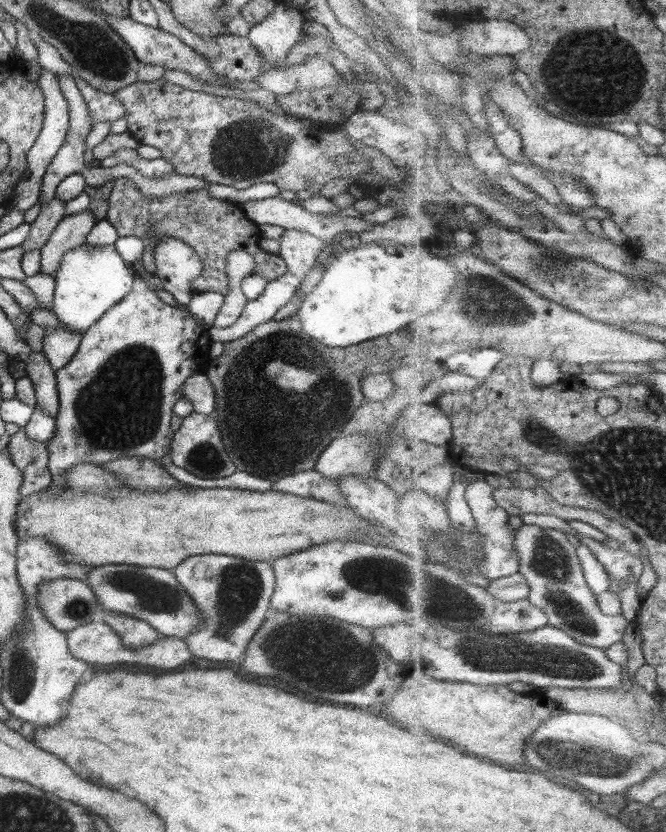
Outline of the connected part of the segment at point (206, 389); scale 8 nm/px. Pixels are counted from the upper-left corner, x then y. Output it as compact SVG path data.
M203 371L193 373L182 386L182 396L191 401L197 414L211 415L215 408L214 388Z

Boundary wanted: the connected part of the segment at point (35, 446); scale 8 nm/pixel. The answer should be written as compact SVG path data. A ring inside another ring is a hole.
M20 428L15 434L10 435L6 451L11 464L20 472L18 500L44 490L50 483L49 469L46 467L46 442L29 440Z

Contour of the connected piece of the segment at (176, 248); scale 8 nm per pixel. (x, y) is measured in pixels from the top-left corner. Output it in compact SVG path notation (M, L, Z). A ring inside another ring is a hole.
M161 237L153 249L153 264L161 286L180 305L186 305L195 292L191 281L202 271L195 251L176 238Z

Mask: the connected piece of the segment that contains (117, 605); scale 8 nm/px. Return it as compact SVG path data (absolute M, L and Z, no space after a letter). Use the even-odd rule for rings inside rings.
M107 564L93 567L85 575L86 578L83 582L90 586L89 590L93 592L93 596L95 596L95 600L97 600L97 604L101 610L145 621L163 637L183 639L199 623L200 612L198 608L191 602L191 598L183 592L182 586L177 582L171 571L158 567Z

